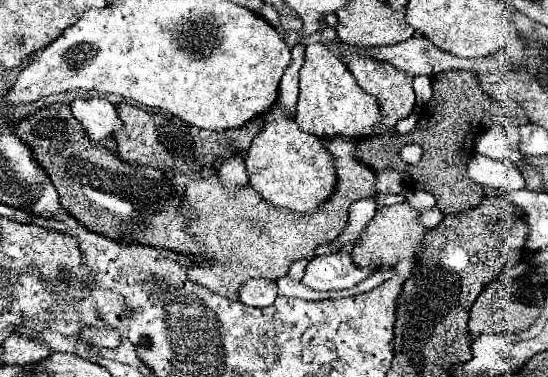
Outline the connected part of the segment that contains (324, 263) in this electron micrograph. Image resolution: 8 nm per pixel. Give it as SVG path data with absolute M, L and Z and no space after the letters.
M341 246L329 256L313 258L305 268L303 282L315 290L345 290L361 282L361 272L377 270L375 264L369 266L357 266L347 248Z

